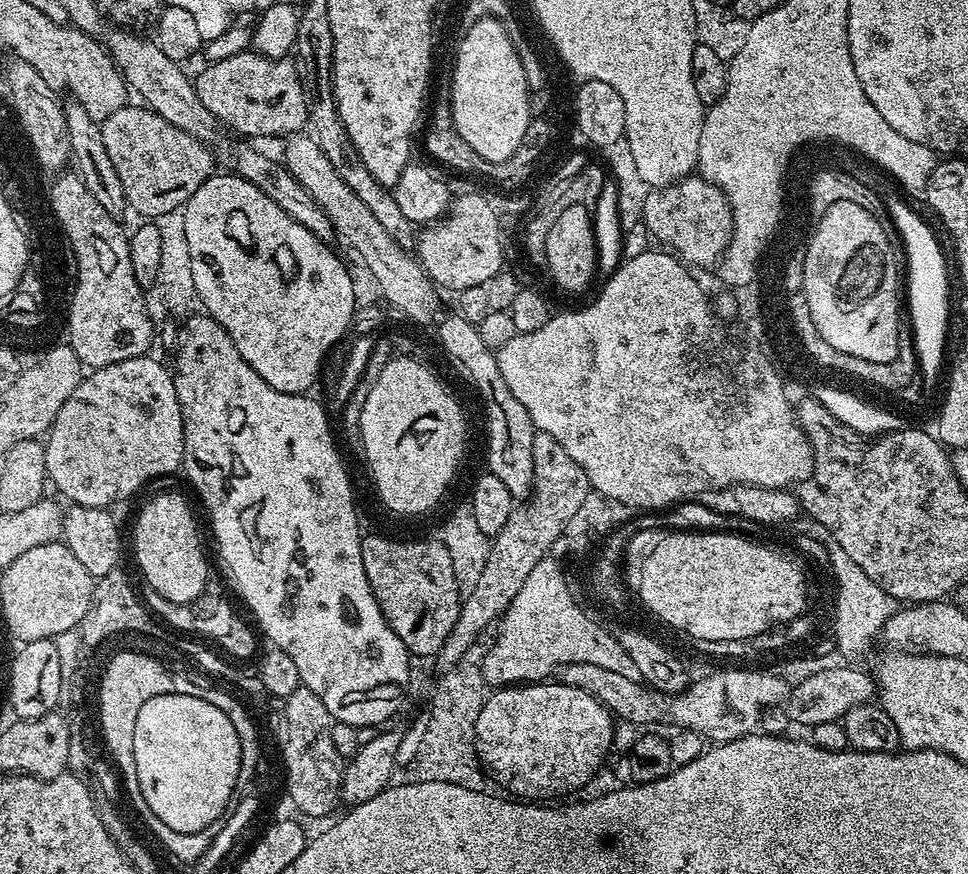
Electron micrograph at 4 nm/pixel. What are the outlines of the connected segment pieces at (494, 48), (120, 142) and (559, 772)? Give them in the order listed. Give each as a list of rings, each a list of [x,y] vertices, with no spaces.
[[[489,18],[470,26],[456,48],[451,80],[456,135],[474,154],[490,163],[508,160],[518,151],[533,117],[526,72],[502,21]]]
[[[129,102],[124,107],[114,110],[105,120],[99,121],[102,142],[106,146],[106,154],[110,154],[110,162],[114,162],[114,170],[118,170],[118,178],[122,181],[122,190],[126,190],[126,204],[140,215],[140,218],[157,218],[183,209],[184,204],[214,174],[212,168],[213,149],[180,130],[166,118],[152,111],[147,106]]]
[[[525,682],[524,692],[504,692],[504,696],[496,696],[496,700],[484,708],[484,713],[477,714],[480,745],[476,750],[517,791],[550,794],[566,790],[570,785],[584,784],[584,780],[588,780],[588,772],[602,766],[609,759],[607,756],[612,748],[613,714],[586,690],[559,682],[548,683],[552,682]]]

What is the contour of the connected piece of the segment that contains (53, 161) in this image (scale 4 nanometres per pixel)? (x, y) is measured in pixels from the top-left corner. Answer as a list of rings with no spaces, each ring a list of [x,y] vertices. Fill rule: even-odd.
[[[13,59],[11,63],[8,68],[8,96],[12,99],[12,108],[16,111],[21,126],[24,127],[23,139],[35,163],[45,173],[59,173],[70,164],[64,104],[52,97],[55,96],[54,89],[42,78],[42,74],[38,74],[38,70],[34,70],[25,60]]]

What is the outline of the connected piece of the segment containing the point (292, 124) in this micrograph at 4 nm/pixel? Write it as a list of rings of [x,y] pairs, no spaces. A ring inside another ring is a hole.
[[[253,50],[230,54],[194,76],[202,106],[220,119],[221,125],[244,138],[281,136],[287,138],[305,131],[308,99],[299,67],[290,58],[270,59]]]

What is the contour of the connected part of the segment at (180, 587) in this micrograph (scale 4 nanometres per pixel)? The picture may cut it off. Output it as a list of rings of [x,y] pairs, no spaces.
[[[176,492],[156,496],[136,516],[136,564],[144,580],[164,600],[191,605],[205,595],[208,556],[192,508]]]

